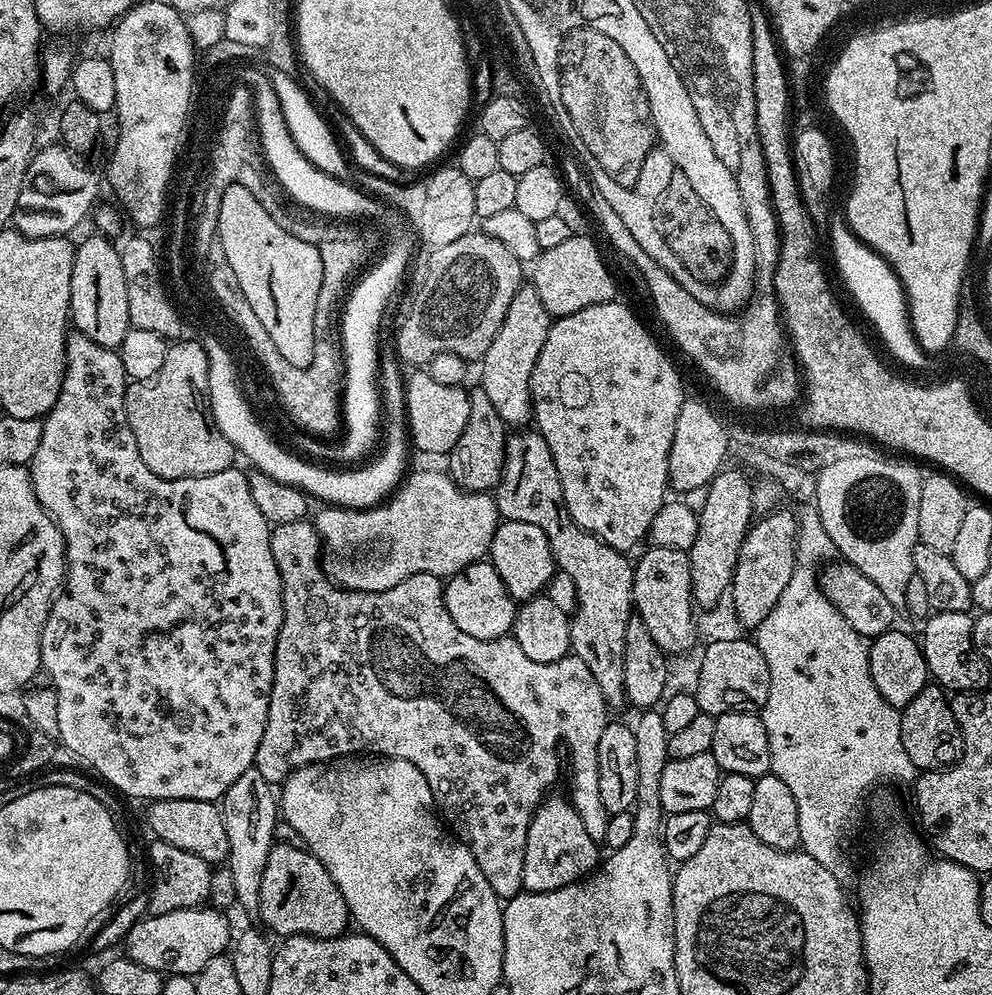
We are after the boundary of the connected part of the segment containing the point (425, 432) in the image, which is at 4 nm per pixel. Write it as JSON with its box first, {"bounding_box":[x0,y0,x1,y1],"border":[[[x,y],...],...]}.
{"bounding_box":[406,370,470,457],"border":[[[426,370],[407,373],[406,406],[411,447],[432,456],[443,457],[451,452],[458,438],[462,438],[462,430],[466,430],[466,422],[470,418],[468,392],[458,384],[442,386],[442,382],[434,382]]]}

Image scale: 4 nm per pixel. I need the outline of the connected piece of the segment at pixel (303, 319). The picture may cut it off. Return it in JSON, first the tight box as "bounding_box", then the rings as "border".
{"bounding_box":[216,182,322,364],"border":[[[238,182],[230,185],[222,194],[222,202],[218,206],[216,234],[218,243],[226,254],[226,262],[230,262],[230,267],[234,269],[234,278],[238,278],[240,293],[246,298],[246,302],[250,302],[254,313],[259,313],[261,320],[267,325],[268,332],[272,332],[272,339],[279,344],[280,352],[283,352],[292,364],[308,364],[312,335],[315,334],[311,324],[318,290],[322,284],[322,259],[319,258],[319,247],[294,238],[286,230],[282,230],[267,212],[264,201],[258,199],[252,189]]]}

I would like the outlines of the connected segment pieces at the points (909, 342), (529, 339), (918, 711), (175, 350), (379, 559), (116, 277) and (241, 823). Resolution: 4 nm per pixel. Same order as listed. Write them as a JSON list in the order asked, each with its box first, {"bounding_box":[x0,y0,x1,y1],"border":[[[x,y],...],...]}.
[{"bounding_box":[828,214,931,369],"border":[[[837,214],[829,219],[828,230],[834,233],[829,242],[836,246],[840,268],[852,288],[849,297],[853,300],[863,319],[868,324],[870,322],[875,329],[873,331],[877,338],[885,342],[889,357],[897,359],[908,368],[926,369],[930,364],[931,357],[924,351],[913,334],[911,316],[908,312],[908,299],[896,272],[873,249],[864,250],[860,244],[856,244],[856,240],[850,236],[848,226]]]},{"bounding_box":[479,286,552,426],"border":[[[521,286],[514,294],[514,302],[510,302],[510,310],[506,310],[502,326],[498,326],[498,334],[494,334],[494,342],[490,342],[490,350],[482,358],[479,387],[486,390],[490,406],[498,410],[505,425],[524,426],[532,420],[532,375],[552,322],[542,298],[538,298],[538,290]]]},{"bounding_box":[900,682,964,770],"border":[[[930,682],[900,709],[902,746],[910,754],[910,762],[917,770],[939,770],[956,764],[964,749],[964,736],[960,733],[960,720],[948,705],[949,693],[939,684]]]},{"bounding_box":[125,339,238,480],"border":[[[181,339],[173,343],[158,374],[133,380],[125,387],[126,418],[138,442],[142,462],[158,478],[177,480],[218,474],[233,467],[238,453],[212,422],[208,410],[208,359],[203,343]]]},{"bounding_box":[314,470,502,592],"border":[[[444,470],[409,471],[400,487],[383,504],[374,508],[324,506],[321,509],[314,516],[314,523],[320,535],[324,574],[333,584],[339,588],[348,588],[351,592],[390,590],[414,574],[430,574],[441,578],[452,576],[458,570],[487,557],[496,527],[502,522],[495,499],[489,493],[465,492]]]},{"bounding_box":[70,235,132,349],"border":[[[91,235],[76,244],[74,274],[70,274],[70,324],[75,331],[86,334],[90,342],[119,349],[122,338],[132,327],[126,273],[122,271],[119,247],[109,237]]]},{"bounding_box":[218,766,278,914],"border":[[[254,766],[228,787],[226,794],[218,801],[218,807],[222,822],[226,826],[228,839],[226,867],[234,878],[236,903],[252,914],[259,913],[262,873],[266,868],[270,850],[276,843],[278,800],[273,785],[268,784],[266,778],[262,778],[262,774],[258,774]]]}]

